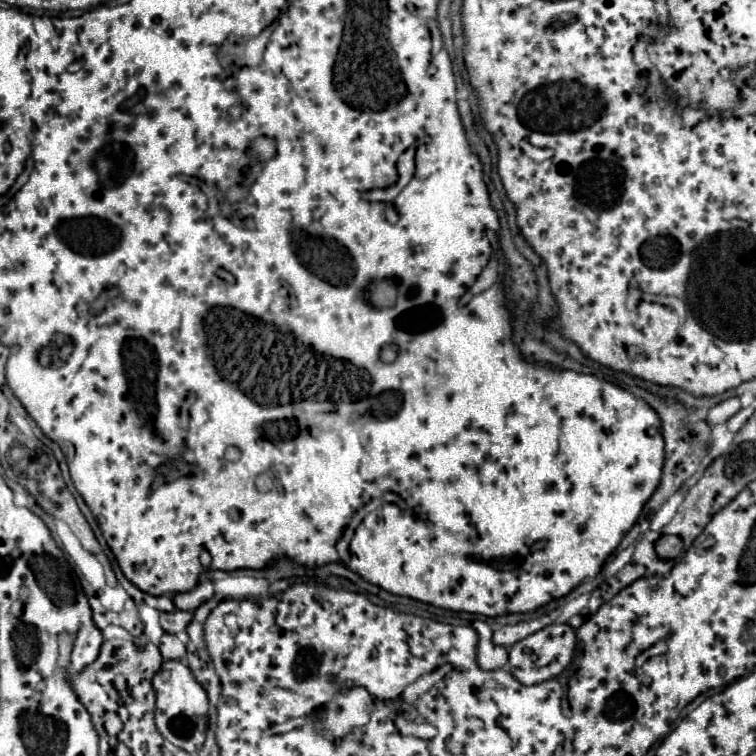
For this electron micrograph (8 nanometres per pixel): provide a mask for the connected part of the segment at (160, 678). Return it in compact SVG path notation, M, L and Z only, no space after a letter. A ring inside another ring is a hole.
M165 661L153 677L153 689L157 695L155 723L157 723L157 729L161 731L161 735L175 747L179 747L187 753L197 753L205 743L205 733L197 729L199 717L205 715L209 709L205 689L195 681L191 669L181 661Z

